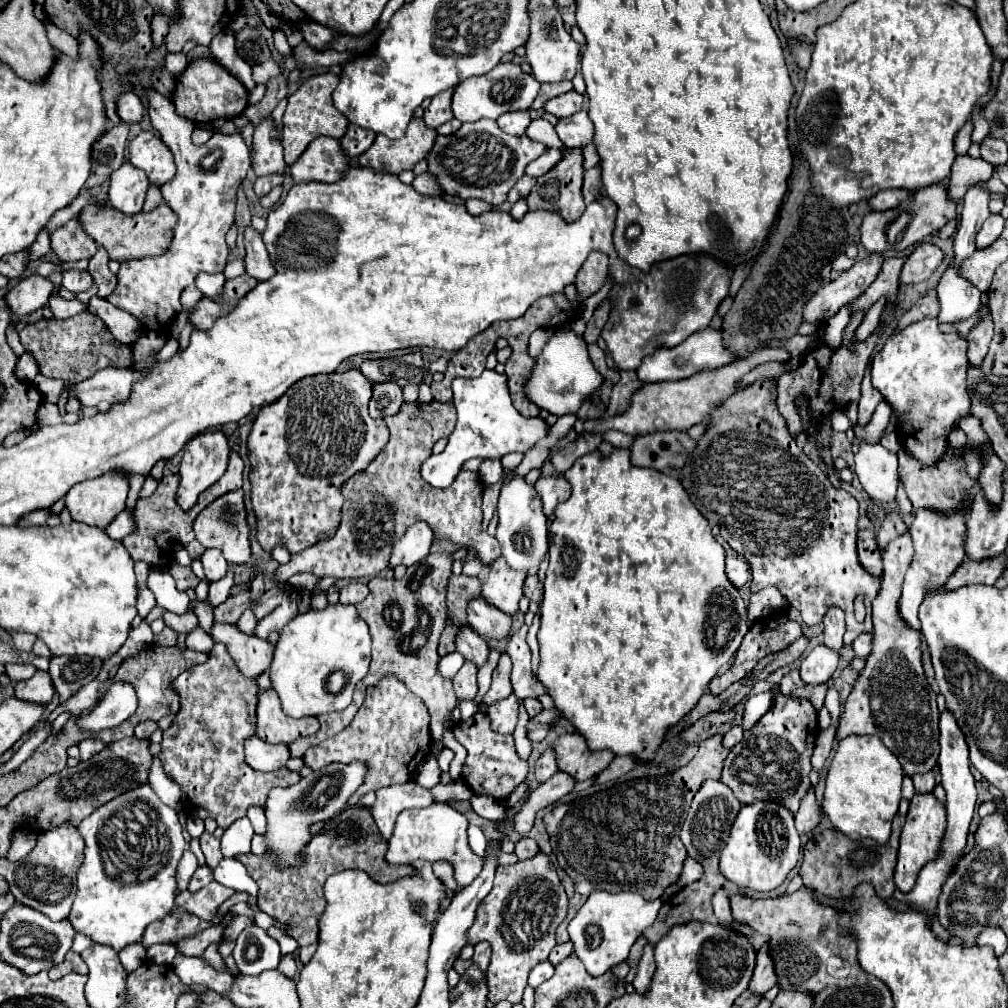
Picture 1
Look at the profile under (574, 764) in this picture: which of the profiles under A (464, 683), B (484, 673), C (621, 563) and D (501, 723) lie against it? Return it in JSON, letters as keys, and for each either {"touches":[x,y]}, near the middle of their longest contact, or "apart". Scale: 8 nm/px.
{"A":"apart","B":"apart","C":{"touches":[593,749]},"D":"apart"}

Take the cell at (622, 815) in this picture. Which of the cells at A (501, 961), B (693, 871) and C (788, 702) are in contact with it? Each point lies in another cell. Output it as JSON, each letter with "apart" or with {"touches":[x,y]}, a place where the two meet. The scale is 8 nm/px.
{"A":{"touches":[555,931]},"B":{"touches":[681,870]},"C":{"touches":[723,764]}}

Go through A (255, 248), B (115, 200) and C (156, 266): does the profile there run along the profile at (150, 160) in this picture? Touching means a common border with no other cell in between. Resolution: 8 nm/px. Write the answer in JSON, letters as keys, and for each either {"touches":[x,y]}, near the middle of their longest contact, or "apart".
{"A":"apart","B":{"touches":[140,169]},"C":{"touches":[172,156]}}

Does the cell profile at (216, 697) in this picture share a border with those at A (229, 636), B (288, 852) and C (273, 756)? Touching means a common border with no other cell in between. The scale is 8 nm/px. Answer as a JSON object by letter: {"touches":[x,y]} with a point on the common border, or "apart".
{"A":{"touches":[234,661]},"B":{"touches":[281,787]},"C":{"touches":[250,765]}}

